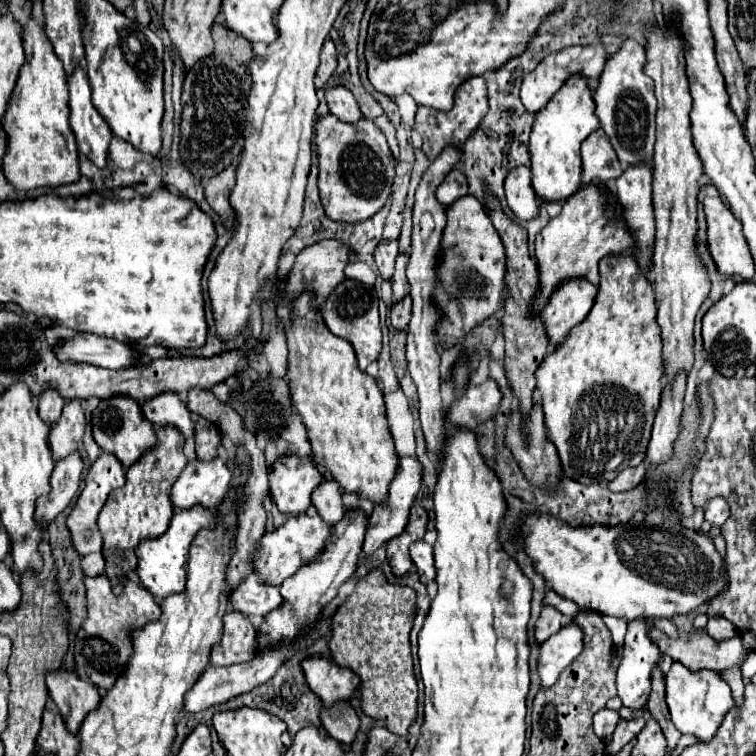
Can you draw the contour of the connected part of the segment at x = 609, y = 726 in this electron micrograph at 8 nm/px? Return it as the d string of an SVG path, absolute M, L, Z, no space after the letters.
M601 709L601 711L595 715L595 735L597 735L601 741L611 743L611 735L613 735L617 723L619 723L619 713L617 713L617 711Z

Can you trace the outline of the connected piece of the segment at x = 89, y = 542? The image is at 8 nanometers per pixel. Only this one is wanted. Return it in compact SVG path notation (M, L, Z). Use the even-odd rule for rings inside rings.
M101 453L99 459L91 465L87 477L85 477L85 487L81 489L79 493L79 499L73 507L73 511L67 515L67 529L71 533L71 541L73 541L73 547L79 555L89 555L93 551L101 551L103 547L103 537L101 537L101 531L97 527L97 515L101 511L101 507L105 505L109 493L117 487L125 485L125 469L123 465L115 459L115 455L111 453Z

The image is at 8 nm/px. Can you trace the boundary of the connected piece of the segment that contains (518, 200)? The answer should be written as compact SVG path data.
M521 165L517 169L511 169L505 179L505 195L511 211L521 219L529 221L537 217L537 195L531 187L531 171L529 167Z

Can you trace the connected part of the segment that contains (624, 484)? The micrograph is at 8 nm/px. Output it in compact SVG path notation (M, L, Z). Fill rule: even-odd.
M637 465L635 469L625 469L617 475L617 479L613 479L607 487L615 493L619 491L629 491L629 489L635 489L641 481L645 479L645 465Z

